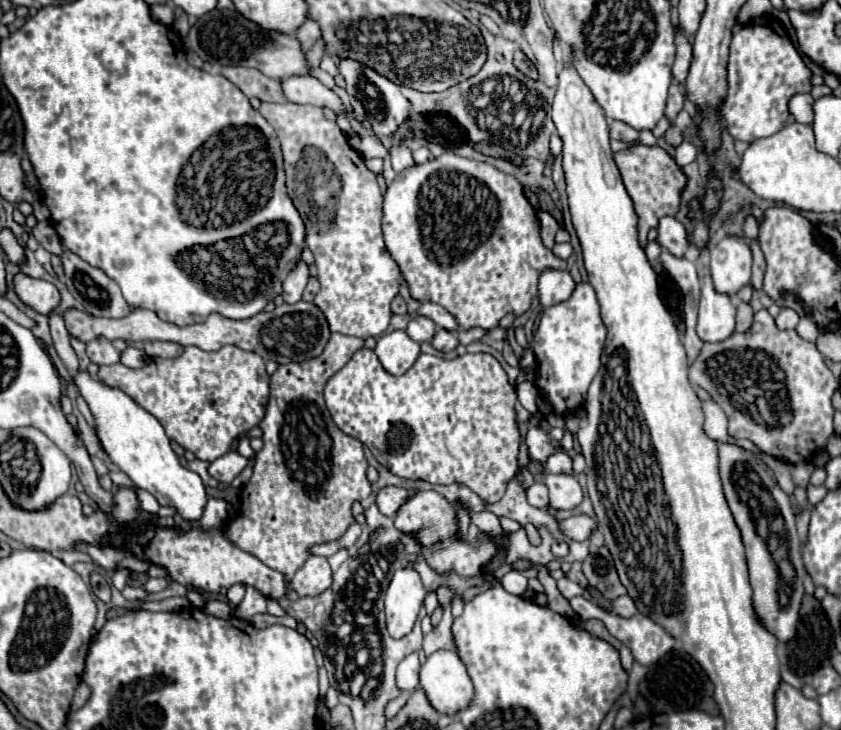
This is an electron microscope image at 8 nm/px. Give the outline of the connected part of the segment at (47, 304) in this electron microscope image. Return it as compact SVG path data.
M18 274L14 278L14 284L20 300L34 308L38 314L50 314L60 304L60 292L52 282L34 280L24 274Z

